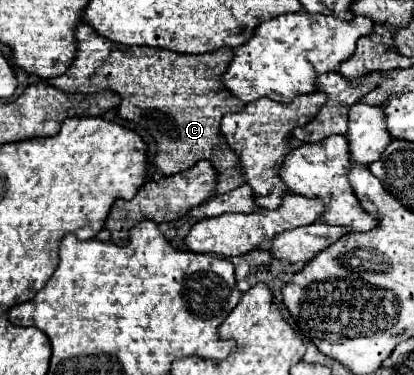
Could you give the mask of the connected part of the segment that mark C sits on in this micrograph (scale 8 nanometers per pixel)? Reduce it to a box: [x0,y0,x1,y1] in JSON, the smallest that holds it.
[48,23,246,195]

